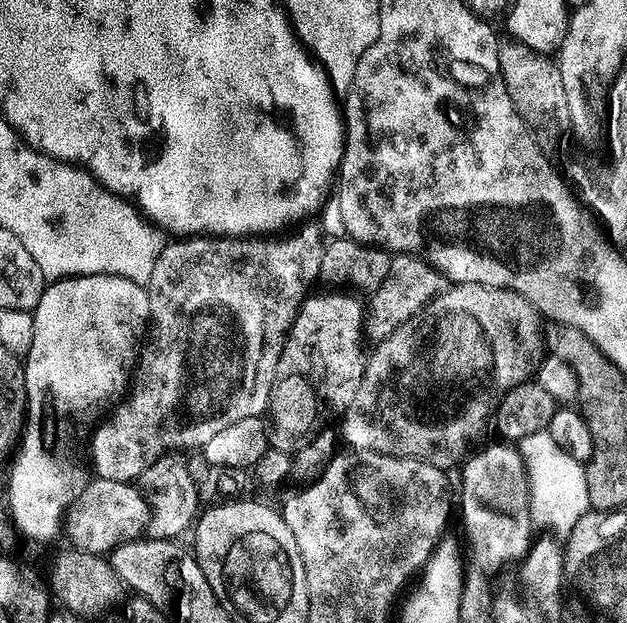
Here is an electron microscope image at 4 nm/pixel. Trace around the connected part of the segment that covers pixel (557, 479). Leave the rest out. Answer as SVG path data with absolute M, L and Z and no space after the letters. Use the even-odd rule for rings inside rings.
M546 431L519 438L518 448L528 476L527 510L533 526L542 525L548 528L545 530L567 535L578 523L578 519L590 511L585 462L572 458L562 447L558 447Z

